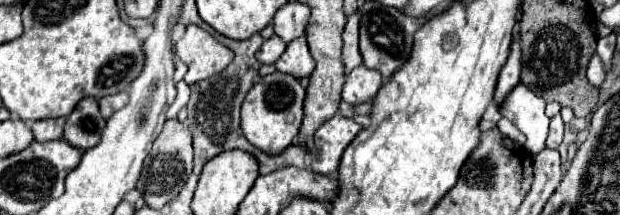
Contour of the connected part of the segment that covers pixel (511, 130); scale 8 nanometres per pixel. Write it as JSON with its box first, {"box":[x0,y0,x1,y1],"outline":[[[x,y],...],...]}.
{"box":[498,119,526,145],"outline":[[[500,119],[500,121],[498,121],[498,129],[500,129],[506,137],[514,139],[514,143],[518,143],[518,145],[522,145],[522,143],[526,141],[526,137],[518,131],[518,127],[516,127],[514,123],[510,123],[508,119]]]}

